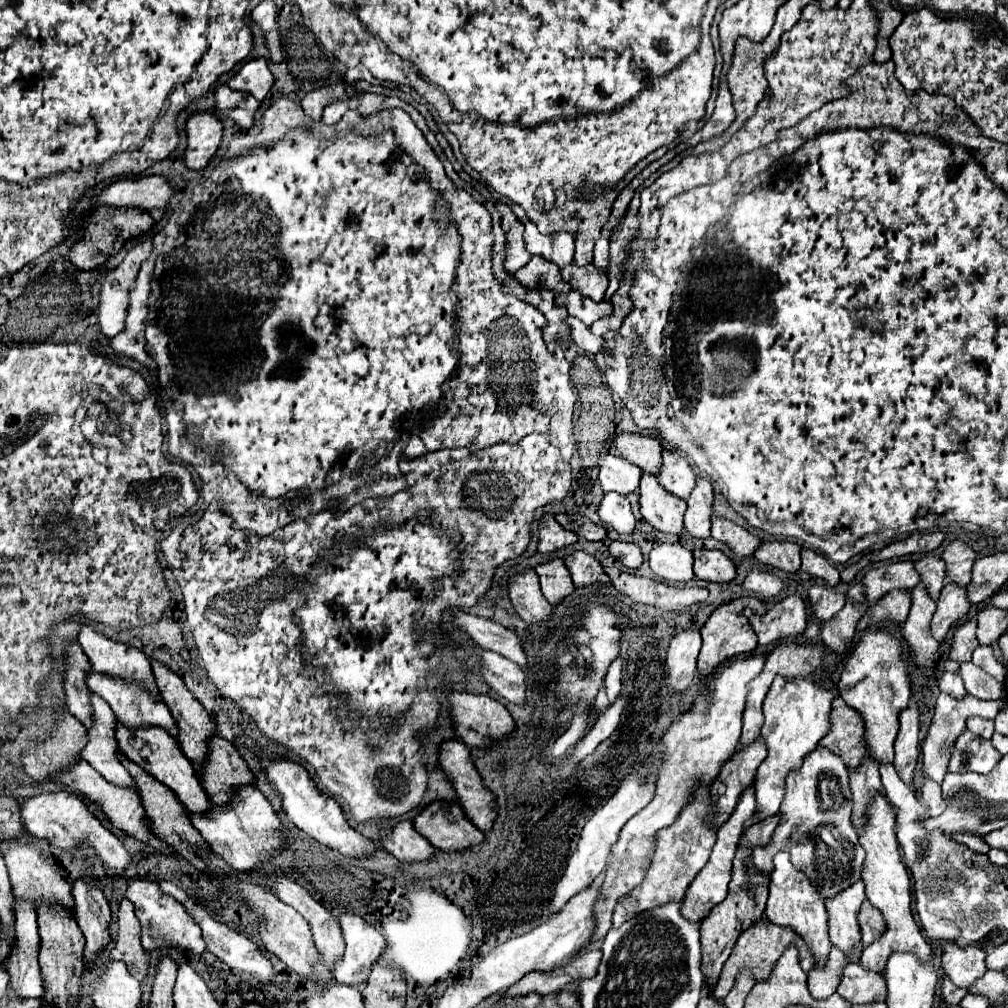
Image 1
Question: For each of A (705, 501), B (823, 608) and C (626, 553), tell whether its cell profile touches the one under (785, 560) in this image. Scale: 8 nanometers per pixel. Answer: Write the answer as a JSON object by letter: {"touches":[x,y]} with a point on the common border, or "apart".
{"A":"apart","B":"apart","C":"apart"}

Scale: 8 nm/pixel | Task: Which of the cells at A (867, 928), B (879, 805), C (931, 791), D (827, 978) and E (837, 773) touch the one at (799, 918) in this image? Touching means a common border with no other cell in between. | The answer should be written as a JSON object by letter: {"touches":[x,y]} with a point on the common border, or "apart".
{"A":"apart","B":"apart","C":"apart","D":{"touches":[827,961]},"E":{"touches":[796,869]}}

